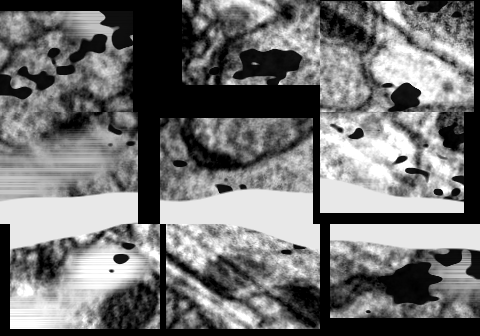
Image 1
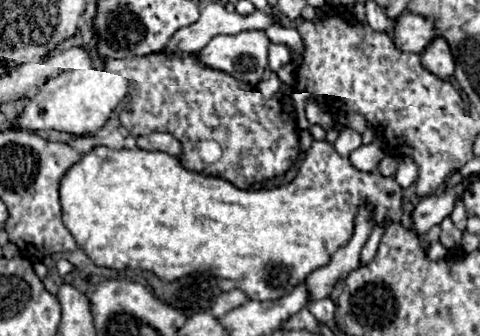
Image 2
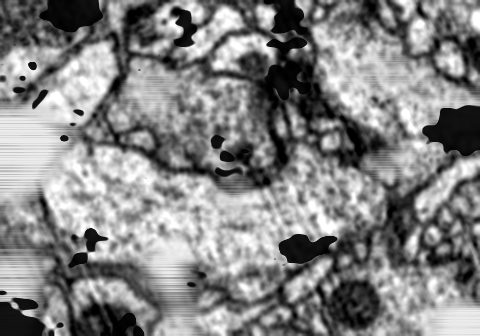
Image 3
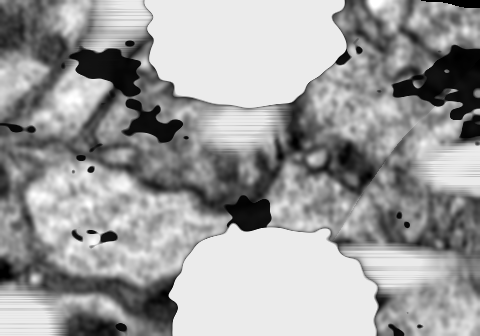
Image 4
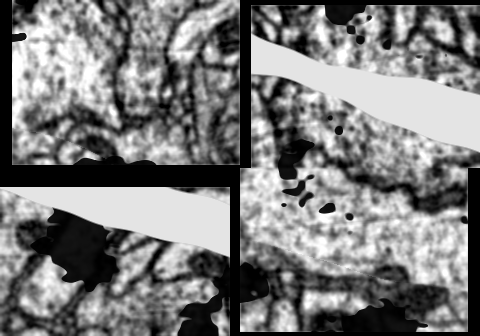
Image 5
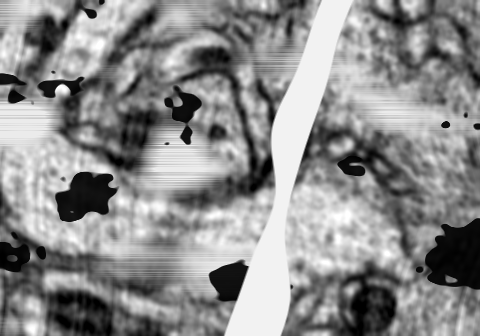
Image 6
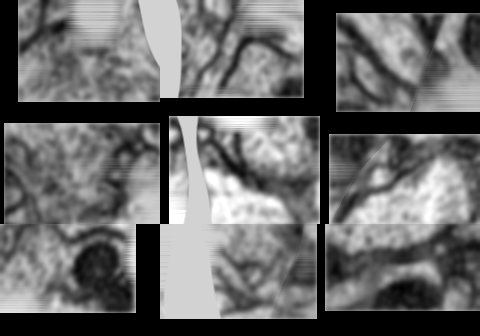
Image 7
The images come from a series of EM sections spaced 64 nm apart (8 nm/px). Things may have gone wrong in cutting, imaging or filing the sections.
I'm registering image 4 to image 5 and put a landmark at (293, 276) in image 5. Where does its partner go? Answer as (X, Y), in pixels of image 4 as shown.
(42, 276)

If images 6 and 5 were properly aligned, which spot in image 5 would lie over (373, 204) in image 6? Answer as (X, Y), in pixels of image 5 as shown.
(97, 43)

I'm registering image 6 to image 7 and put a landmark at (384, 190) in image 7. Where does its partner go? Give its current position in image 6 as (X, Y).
(77, 147)

